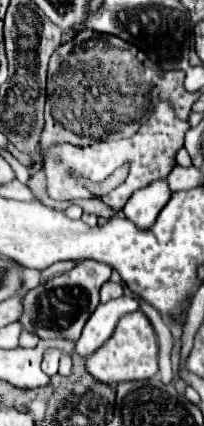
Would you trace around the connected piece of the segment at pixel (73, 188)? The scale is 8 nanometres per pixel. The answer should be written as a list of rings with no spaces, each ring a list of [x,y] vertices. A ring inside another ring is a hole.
[[[160,102],[156,106],[156,112],[148,118],[148,122],[144,126],[140,126],[140,130],[128,139],[105,138],[97,140],[90,146],[83,148],[72,144],[56,144],[48,150],[46,154],[46,178],[48,178],[48,194],[54,200],[76,200],[76,198],[90,198],[92,194],[80,186],[74,178],[68,176],[68,170],[78,170],[82,172],[86,178],[90,180],[104,180],[108,178],[118,166],[122,166],[124,162],[130,162],[130,174],[128,178],[110,194],[106,194],[106,204],[122,210],[126,200],[140,188],[148,186],[154,180],[166,178],[172,170],[172,166],[176,166],[176,152],[184,146],[184,134],[188,130],[188,122],[186,120],[178,120],[174,116],[174,110],[170,108],[170,104]]]

